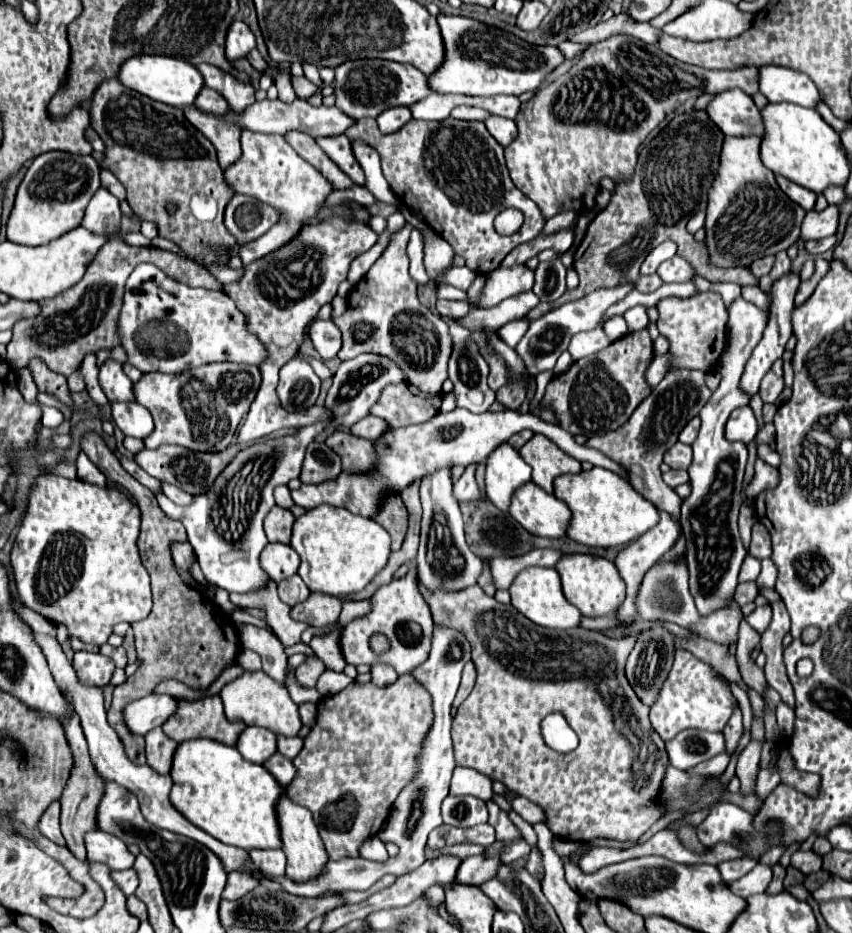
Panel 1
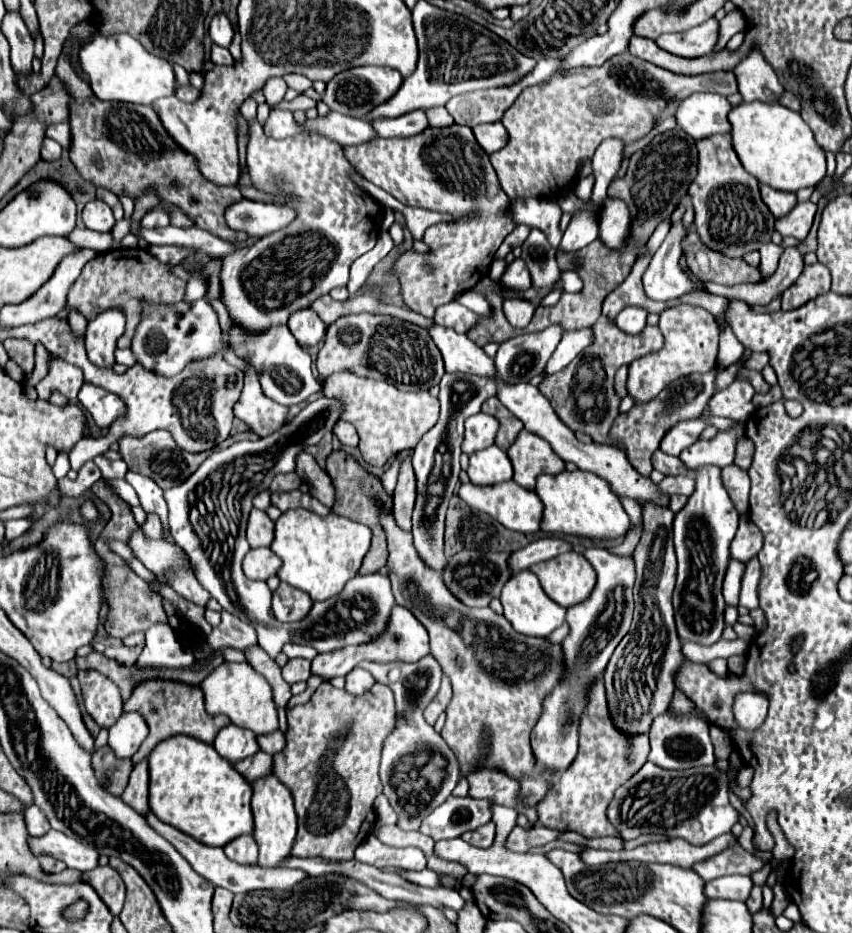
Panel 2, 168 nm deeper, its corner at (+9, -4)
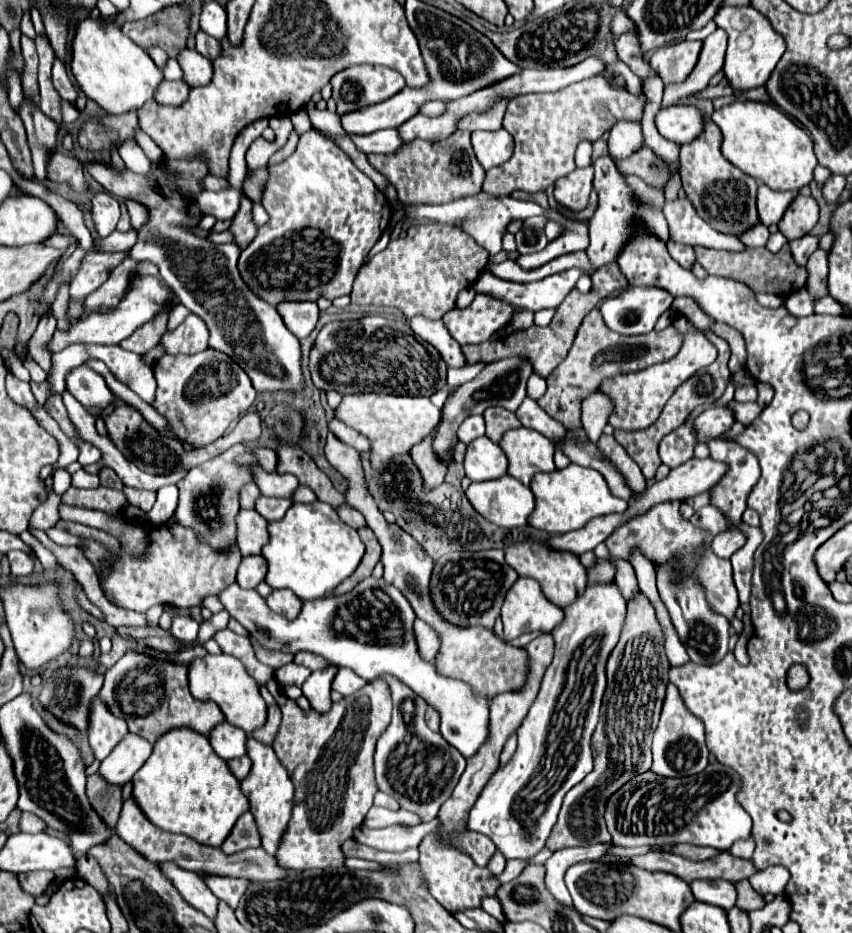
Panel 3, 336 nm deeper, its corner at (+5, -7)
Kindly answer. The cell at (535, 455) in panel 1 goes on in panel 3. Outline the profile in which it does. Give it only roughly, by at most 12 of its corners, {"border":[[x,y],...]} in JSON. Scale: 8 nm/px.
{"border":[[531,428],[501,438],[507,474],[529,486],[553,472],[555,446]]}

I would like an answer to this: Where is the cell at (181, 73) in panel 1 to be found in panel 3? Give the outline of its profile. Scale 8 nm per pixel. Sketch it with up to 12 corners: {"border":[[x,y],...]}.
{"border":[[113,24],[77,26],[71,70],[109,114],[139,110],[163,72]]}

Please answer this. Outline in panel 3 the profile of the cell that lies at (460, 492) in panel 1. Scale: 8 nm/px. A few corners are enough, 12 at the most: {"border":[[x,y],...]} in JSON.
{"border":[[511,476],[473,482],[465,496],[501,528],[527,526],[531,488]]}

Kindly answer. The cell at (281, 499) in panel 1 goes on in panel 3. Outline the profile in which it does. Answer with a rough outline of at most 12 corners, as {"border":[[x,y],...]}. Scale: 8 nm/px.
{"border":[[255,484],[241,490],[241,508],[255,508],[261,490]]}

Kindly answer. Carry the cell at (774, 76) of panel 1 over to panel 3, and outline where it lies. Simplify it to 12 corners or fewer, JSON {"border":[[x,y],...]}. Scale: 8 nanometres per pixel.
{"border":[[751,6],[715,16],[729,34],[725,76],[765,86],[785,40]]}

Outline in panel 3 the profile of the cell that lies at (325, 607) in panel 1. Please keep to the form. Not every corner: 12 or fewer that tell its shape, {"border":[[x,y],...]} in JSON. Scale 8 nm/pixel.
{"border":[[273,590],[267,604],[289,620],[295,620],[303,602],[289,590]]}

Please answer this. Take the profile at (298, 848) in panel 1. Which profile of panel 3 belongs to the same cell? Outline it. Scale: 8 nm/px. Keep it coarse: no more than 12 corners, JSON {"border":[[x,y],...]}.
{"border":[[249,738],[241,782],[275,856],[293,810],[293,782],[271,746]]}

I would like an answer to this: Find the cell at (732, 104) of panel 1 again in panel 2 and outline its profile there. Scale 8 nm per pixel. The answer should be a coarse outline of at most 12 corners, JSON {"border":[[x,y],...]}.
{"border":[[717,93],[679,103],[675,121],[689,137],[729,133],[731,105]]}

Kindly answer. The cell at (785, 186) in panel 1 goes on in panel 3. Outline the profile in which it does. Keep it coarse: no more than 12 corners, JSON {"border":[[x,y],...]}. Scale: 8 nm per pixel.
{"border":[[759,184],[757,210],[765,226],[777,224],[797,192]]}

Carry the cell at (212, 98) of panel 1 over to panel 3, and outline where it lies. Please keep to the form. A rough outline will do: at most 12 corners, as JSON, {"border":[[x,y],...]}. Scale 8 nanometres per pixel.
{"border":[[163,80],[157,102],[181,106],[189,98],[185,82]]}

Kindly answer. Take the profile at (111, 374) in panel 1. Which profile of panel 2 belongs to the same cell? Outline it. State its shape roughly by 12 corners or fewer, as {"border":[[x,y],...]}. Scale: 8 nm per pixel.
{"border":[[121,307],[87,323],[85,345],[99,367],[115,365],[115,343],[125,333]]}

